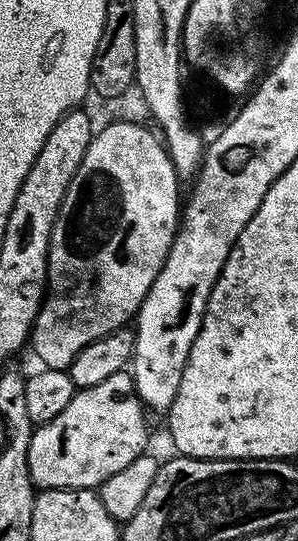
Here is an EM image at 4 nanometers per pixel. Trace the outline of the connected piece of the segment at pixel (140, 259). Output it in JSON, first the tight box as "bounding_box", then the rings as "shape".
{"bounding_box":[31,121,179,369],"shape":[[[113,121],[106,129],[98,128],[83,155],[81,166],[69,181],[65,198],[61,201],[61,209],[57,212],[57,222],[53,225],[53,234],[49,240],[47,292],[45,300],[41,302],[41,309],[37,313],[37,322],[33,324],[31,334],[31,349],[33,345],[42,366],[50,369],[68,369],[69,364],[75,359],[75,355],[79,355],[79,351],[83,351],[83,347],[95,343],[95,339],[99,339],[103,335],[114,333],[116,329],[128,326],[140,312],[147,291],[151,291],[151,283],[155,283],[155,275],[159,275],[159,271],[167,259],[173,236],[179,232],[179,201],[177,205],[179,178],[162,138],[156,132],[154,133],[147,126],[136,125],[133,121]]]}

